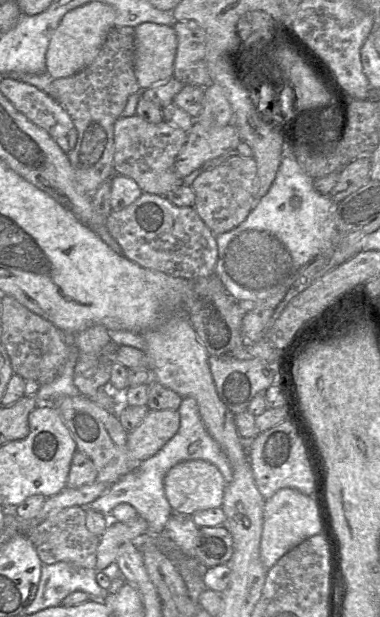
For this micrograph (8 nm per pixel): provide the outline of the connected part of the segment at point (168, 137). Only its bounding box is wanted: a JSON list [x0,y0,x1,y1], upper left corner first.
[114,115,186,196]

